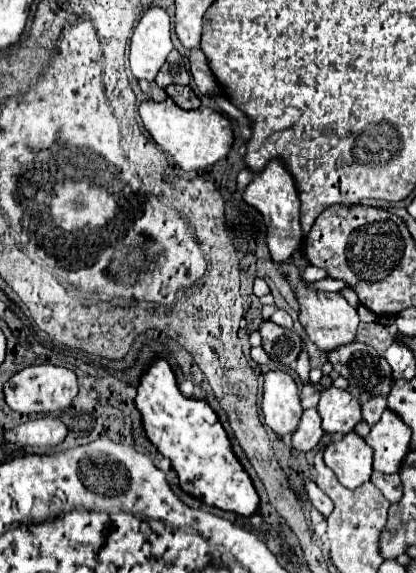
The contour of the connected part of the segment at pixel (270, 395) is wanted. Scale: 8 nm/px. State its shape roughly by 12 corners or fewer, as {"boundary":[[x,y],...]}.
{"boundary":[[285,371],[265,373],[261,409],[277,435],[297,429],[303,409]]}

